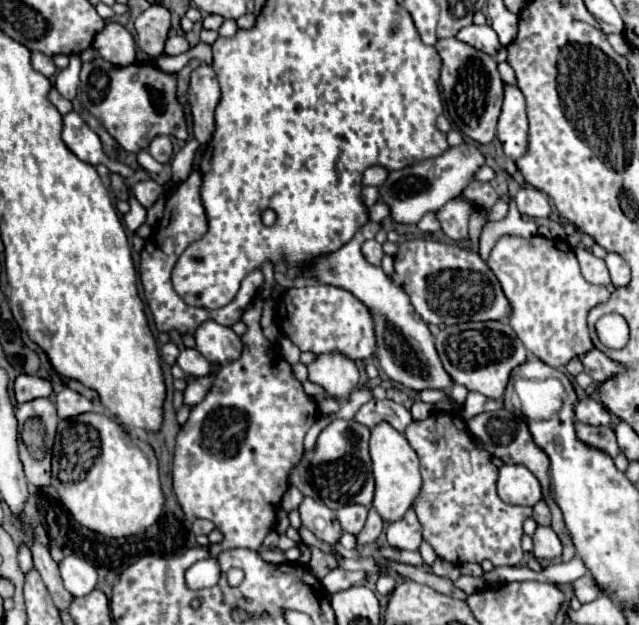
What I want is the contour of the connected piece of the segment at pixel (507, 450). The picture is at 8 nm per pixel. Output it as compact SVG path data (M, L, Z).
M503 408L503 410L495 410L495 412L481 412L481 414L473 416L473 418L467 420L467 426L469 426L471 434L473 434L477 440L481 440L483 448L487 448L493 456L501 458L505 464L523 464L523 466L527 466L527 468L529 468L529 470L539 478L539 482L541 482L541 486L543 486L543 498L545 498L545 502L549 504L551 514L553 514L551 528L553 528L553 530L561 536L561 540L563 540L563 556L561 556L561 560L563 560L563 562L569 562L569 560L575 556L575 550L573 550L571 538L569 538L569 534L567 534L567 530L565 530L565 522L563 522L561 510L559 510L559 506L555 504L555 500L553 500L553 496L551 496L551 482L549 482L549 456L547 456L547 454L545 454L545 452L535 444L531 432L529 432L527 422L525 422L521 416L517 416L515 412L509 412L509 410Z

